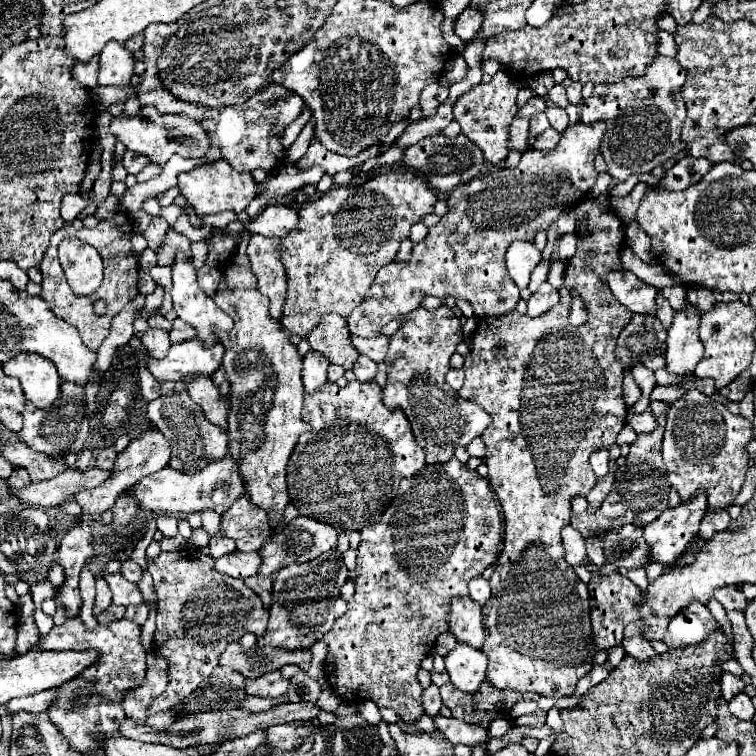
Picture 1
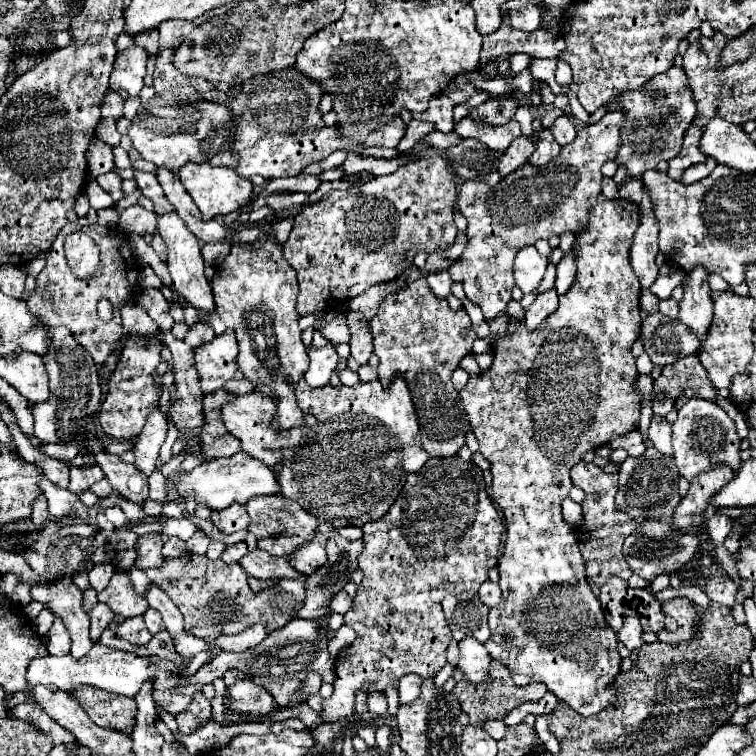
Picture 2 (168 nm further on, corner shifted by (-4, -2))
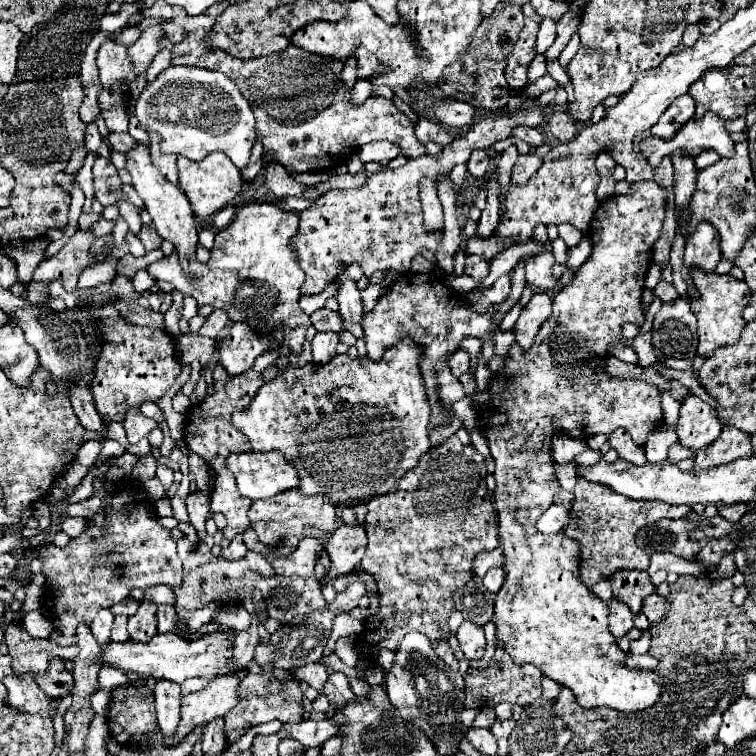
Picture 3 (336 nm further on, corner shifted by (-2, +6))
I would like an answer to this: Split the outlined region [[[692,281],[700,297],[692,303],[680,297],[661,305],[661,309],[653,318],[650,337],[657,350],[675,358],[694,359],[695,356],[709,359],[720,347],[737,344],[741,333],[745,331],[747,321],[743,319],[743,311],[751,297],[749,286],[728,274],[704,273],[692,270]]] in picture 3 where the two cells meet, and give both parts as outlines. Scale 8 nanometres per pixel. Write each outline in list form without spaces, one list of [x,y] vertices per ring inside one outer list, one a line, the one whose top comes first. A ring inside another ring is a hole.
[[[692,270],[692,281],[700,297],[690,303],[698,322],[698,343],[696,356],[709,359],[714,356],[720,347],[729,347],[737,344],[741,333],[745,331],[747,321],[743,319],[743,311],[748,306],[751,297],[749,286],[728,274],[704,273],[702,270]]]
[[[686,298],[662,304],[652,323],[650,337],[653,347],[667,356],[695,358],[698,322]]]

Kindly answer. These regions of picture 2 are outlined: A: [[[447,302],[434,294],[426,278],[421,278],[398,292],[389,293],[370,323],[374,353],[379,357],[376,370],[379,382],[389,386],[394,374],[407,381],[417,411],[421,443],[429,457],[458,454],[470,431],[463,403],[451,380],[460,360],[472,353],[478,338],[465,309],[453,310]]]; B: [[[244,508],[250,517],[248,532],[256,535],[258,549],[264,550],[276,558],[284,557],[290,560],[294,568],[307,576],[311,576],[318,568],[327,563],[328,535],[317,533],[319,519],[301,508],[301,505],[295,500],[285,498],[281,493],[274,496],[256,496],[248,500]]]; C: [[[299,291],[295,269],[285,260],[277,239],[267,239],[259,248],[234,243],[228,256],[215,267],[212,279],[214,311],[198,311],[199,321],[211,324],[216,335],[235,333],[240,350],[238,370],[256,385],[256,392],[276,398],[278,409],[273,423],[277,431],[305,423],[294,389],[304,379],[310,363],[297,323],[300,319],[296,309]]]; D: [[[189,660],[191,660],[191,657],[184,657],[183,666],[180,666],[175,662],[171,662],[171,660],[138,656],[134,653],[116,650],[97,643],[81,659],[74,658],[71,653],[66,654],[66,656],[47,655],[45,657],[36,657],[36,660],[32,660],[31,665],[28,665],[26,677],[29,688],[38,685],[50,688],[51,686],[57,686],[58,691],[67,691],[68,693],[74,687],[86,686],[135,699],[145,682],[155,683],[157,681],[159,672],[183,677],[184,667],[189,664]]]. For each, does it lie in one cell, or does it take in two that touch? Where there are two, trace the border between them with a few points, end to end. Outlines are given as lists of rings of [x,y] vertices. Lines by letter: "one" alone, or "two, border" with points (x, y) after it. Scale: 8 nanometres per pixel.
A: one
B: two, border (316, 532), (313, 537), (287, 558)
C: one
D: one

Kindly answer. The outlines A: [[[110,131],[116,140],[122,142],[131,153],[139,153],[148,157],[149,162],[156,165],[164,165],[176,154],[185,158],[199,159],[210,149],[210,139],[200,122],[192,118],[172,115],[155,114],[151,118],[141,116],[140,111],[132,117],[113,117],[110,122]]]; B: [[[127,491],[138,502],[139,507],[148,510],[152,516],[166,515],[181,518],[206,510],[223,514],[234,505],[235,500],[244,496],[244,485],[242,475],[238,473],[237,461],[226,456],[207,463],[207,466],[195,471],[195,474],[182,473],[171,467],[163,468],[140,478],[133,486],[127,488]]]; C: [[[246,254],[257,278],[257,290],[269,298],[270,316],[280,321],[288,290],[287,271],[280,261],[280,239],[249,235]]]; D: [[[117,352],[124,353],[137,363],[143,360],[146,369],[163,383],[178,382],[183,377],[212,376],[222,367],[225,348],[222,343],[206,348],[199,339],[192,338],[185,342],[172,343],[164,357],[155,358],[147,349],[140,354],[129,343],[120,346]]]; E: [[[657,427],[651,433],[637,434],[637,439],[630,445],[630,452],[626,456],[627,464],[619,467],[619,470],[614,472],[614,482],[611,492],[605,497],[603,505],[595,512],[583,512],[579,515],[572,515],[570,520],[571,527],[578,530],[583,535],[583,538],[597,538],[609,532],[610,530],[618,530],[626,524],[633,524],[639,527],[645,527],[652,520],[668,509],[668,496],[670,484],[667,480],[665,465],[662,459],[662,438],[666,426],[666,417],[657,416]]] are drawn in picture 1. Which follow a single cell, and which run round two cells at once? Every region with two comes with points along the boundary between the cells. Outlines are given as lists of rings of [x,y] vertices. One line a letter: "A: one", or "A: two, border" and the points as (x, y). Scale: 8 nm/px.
A: one
B: one
C: one
D: one
E: one

